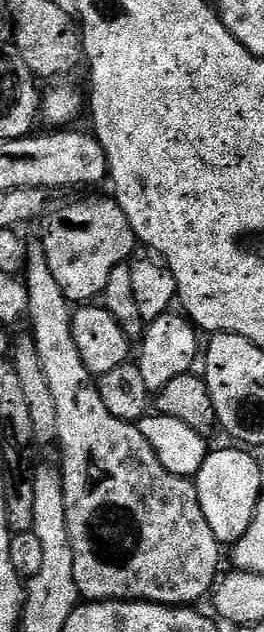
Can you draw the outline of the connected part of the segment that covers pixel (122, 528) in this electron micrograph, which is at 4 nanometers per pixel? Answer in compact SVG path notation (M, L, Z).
M29 242L26 247L26 262L22 268L22 278L28 290L28 314L27 320L32 321L30 334L38 345L38 357L42 360L42 370L46 372L46 378L50 390L54 396L58 412L58 437L56 443L60 447L62 462L62 474L64 477L64 500L66 501L66 525L70 529L70 541L74 549L74 581L78 585L81 596L88 601L101 599L134 599L141 603L163 603L165 607L179 607L181 605L196 605L200 598L207 596L213 590L217 582L216 570L220 567L220 551L222 545L214 537L206 516L202 513L202 505L198 505L198 489L191 478L170 473L162 461L158 461L158 453L150 449L150 441L142 437L139 426L126 421L118 421L110 409L102 402L102 397L96 388L94 377L90 369L86 369L86 361L78 353L78 344L74 342L74 329L72 328L73 304L68 302L66 293L58 285L54 273L50 273L50 265L44 256L43 242Z

